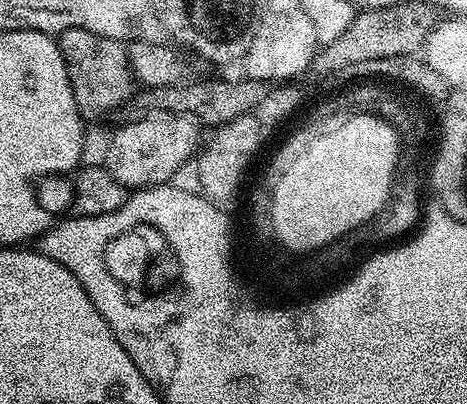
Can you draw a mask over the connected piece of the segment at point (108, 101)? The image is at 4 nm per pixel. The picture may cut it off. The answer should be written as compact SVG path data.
M76 27L61 32L59 46L67 65L71 93L75 97L75 105L81 110L82 120L101 119L112 111L120 112L133 98L135 80L129 69L129 52L122 40L99 37L99 33Z

